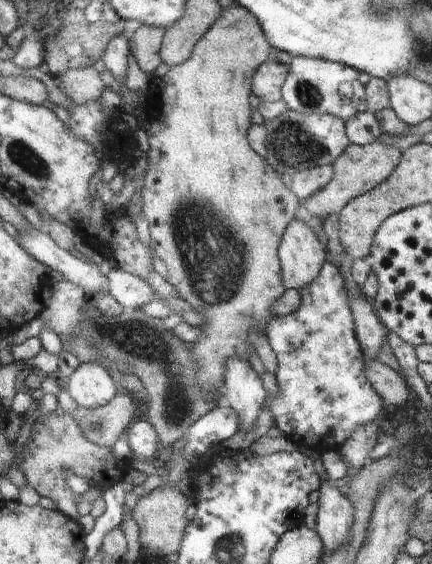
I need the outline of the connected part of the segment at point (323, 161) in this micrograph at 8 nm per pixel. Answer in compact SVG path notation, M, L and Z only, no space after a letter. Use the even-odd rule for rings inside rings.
M287 109L282 115L278 115L278 117L270 119L270 121L265 121L263 126L267 135L267 162L280 175L286 173L291 176L294 175L295 171L302 171L314 166L331 165L337 157L342 155L342 152L349 144L349 139L345 132L345 121L333 115L302 115Z

